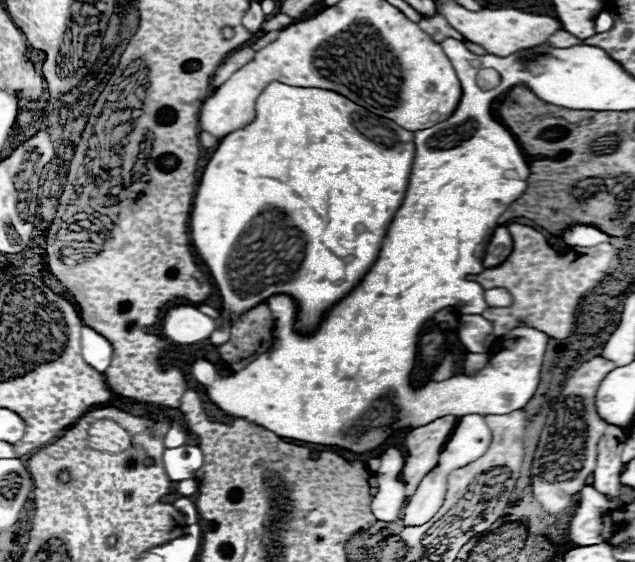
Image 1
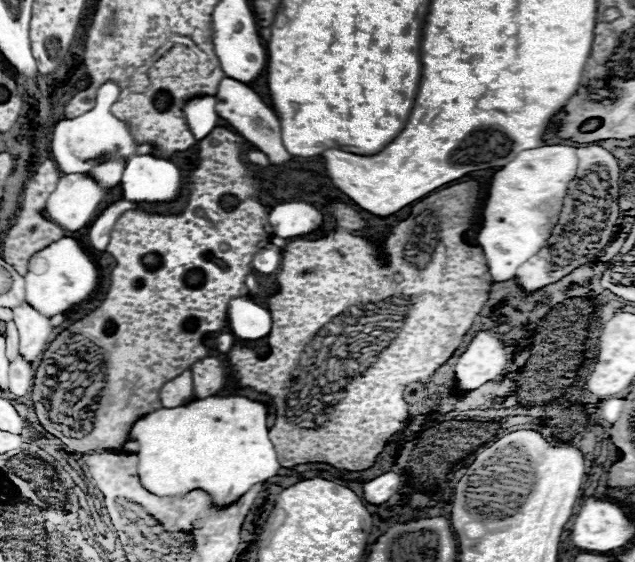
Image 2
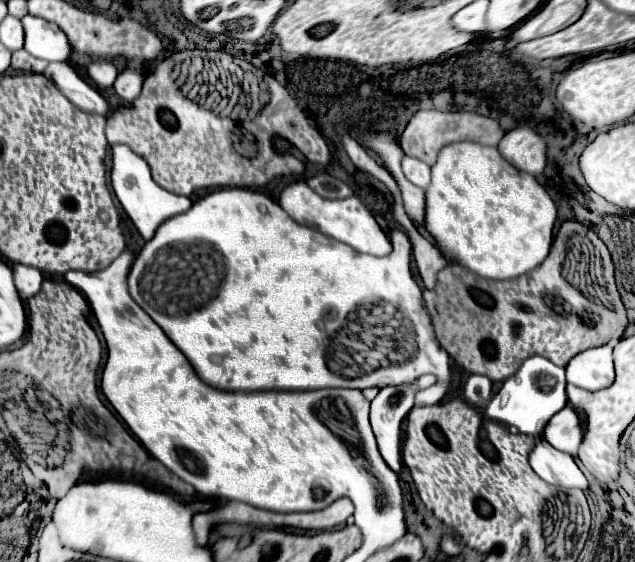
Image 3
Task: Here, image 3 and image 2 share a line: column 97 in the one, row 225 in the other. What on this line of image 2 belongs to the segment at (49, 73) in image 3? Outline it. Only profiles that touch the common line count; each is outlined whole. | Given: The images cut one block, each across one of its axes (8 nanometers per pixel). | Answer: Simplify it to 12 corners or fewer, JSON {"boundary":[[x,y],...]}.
{"boundary":[[126,198],[100,212],[90,224],[88,240],[96,250],[106,250],[110,232],[120,214],[130,210]]}

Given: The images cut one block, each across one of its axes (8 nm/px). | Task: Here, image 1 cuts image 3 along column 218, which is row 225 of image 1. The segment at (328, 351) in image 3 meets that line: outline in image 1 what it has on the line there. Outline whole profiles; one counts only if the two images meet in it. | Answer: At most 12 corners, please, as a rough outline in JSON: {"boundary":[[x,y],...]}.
{"boundary":[[270,84],[190,238],[226,322],[312,334],[378,258],[414,134]]}

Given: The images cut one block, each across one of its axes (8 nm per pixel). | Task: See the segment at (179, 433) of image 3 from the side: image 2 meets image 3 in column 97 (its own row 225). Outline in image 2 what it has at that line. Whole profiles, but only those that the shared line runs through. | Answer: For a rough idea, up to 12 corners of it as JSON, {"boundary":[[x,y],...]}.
{"boundary":[[308,202],[278,204],[272,232],[296,238],[320,230],[325,210]]}

